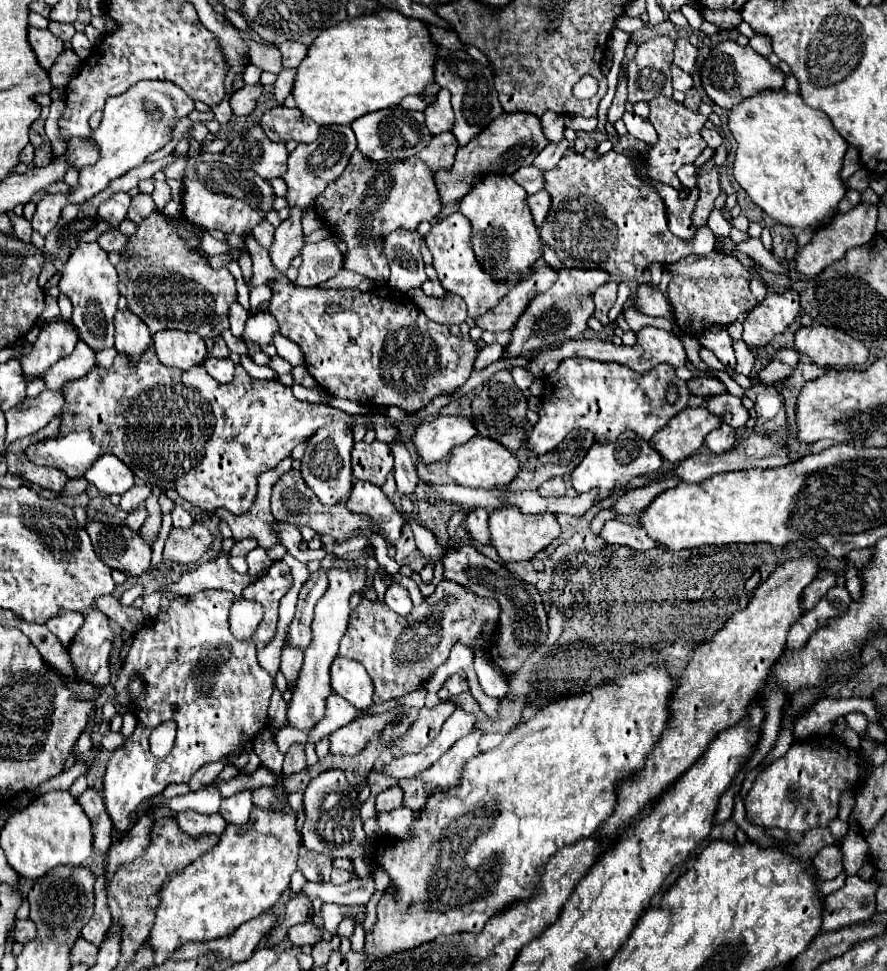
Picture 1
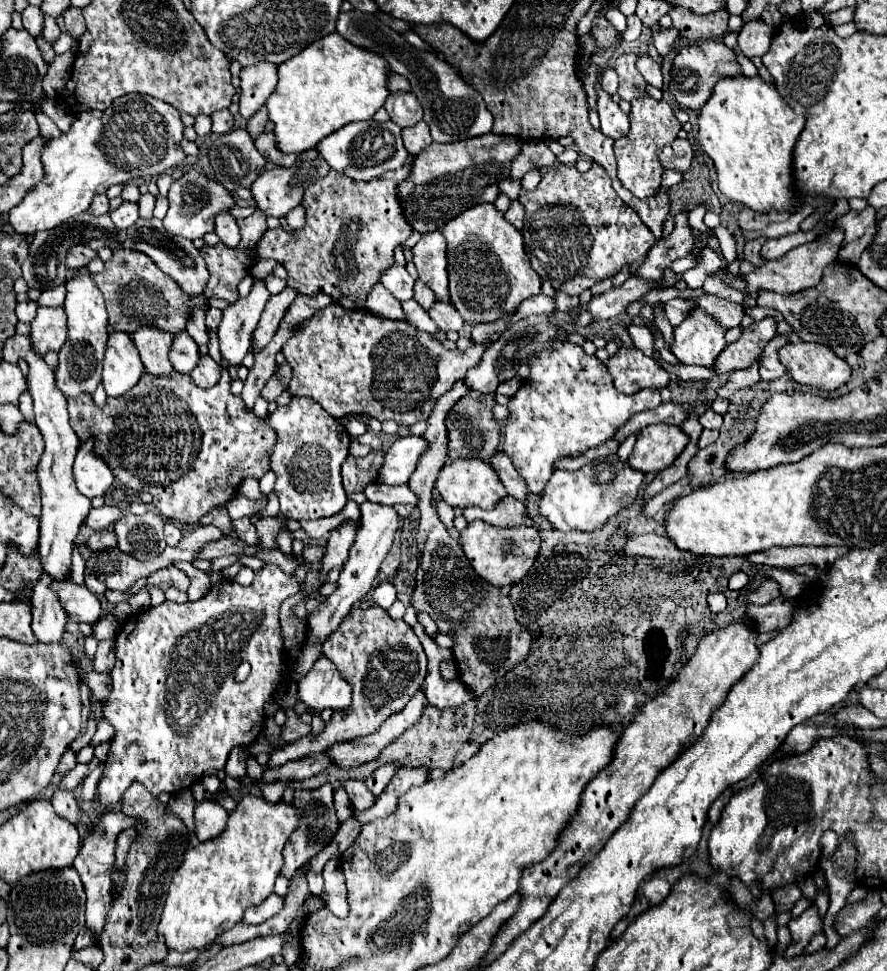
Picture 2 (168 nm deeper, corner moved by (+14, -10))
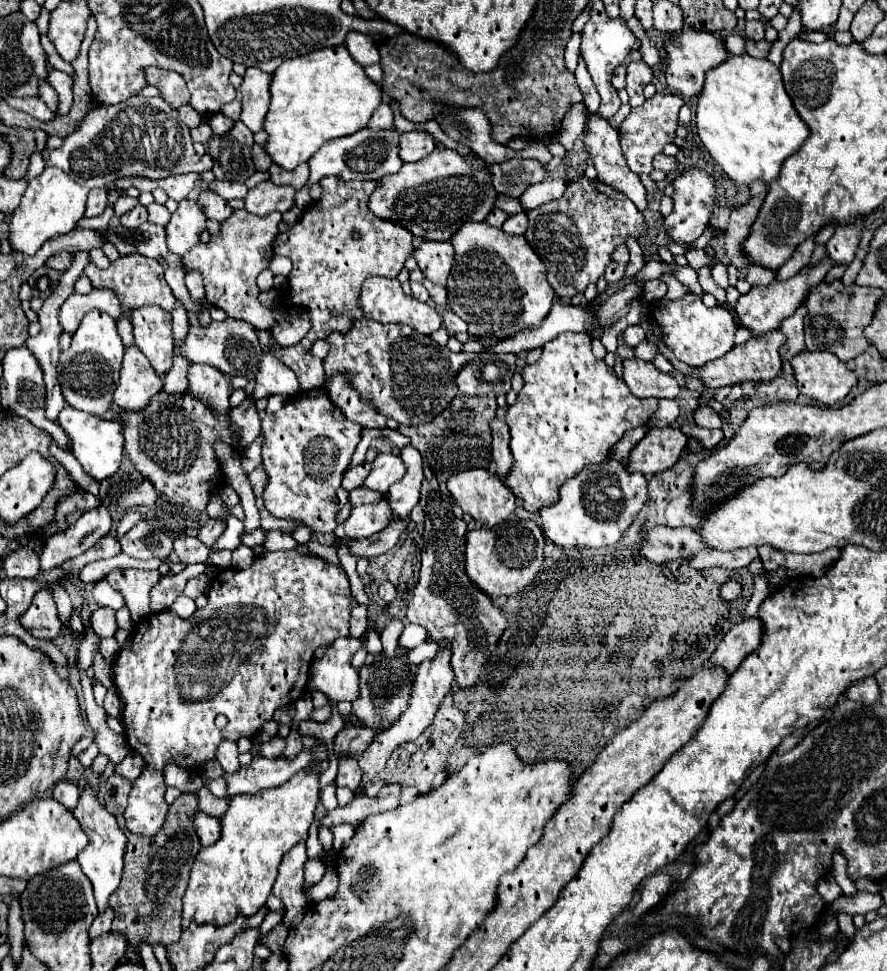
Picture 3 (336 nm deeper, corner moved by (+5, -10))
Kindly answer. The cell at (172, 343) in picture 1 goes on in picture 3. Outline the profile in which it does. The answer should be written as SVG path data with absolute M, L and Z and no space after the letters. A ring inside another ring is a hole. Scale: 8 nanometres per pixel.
M143 306L131 312L135 344L149 358L159 376L165 376L173 366L173 334L171 314L159 306Z

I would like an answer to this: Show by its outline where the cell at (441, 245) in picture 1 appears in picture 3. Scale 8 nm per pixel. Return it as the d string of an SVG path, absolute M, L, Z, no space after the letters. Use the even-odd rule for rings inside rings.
M425 240L413 252L413 256L427 280L431 280L433 284L445 286L451 264L453 264L453 246L449 240L447 242L427 242Z

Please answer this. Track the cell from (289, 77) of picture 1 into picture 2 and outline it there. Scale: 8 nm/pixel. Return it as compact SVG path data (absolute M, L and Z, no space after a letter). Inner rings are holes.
M262 108L262 110L258 110L258 112L248 120L248 124L246 124L246 132L250 134L250 138L252 138L252 140L256 140L256 138L264 132L266 122L268 122L268 112L266 112L264 108Z

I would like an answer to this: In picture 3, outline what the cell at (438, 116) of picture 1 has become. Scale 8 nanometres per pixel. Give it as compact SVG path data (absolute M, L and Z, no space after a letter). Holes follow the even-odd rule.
M405 132L401 138L403 162L417 162L435 150L435 138L427 132Z

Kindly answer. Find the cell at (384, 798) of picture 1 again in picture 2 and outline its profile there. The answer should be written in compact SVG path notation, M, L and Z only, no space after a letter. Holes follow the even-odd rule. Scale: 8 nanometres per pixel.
M346 780L344 790L348 792L348 796L354 804L354 810L366 810L374 802L374 796L370 794L370 790L364 786L362 780Z

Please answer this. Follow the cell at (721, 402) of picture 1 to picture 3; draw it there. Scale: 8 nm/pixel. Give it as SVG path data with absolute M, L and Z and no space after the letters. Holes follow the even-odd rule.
M697 408L693 412L693 420L697 426L703 426L703 428L721 428L721 416L713 410L713 408Z

